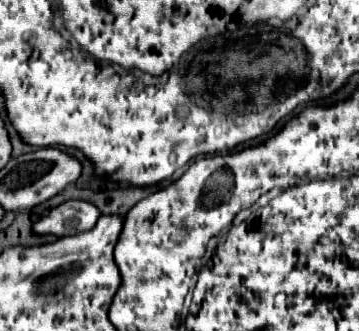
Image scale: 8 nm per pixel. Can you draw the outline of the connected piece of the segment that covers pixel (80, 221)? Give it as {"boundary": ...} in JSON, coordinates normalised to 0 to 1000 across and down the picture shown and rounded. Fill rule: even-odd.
{"boundary":[[[187,604],[125,647],[92,695],[103,707],[148,707],[148,713],[187,713],[220,707],[259,689],[276,665],[281,640],[270,622],[237,604]]]}

